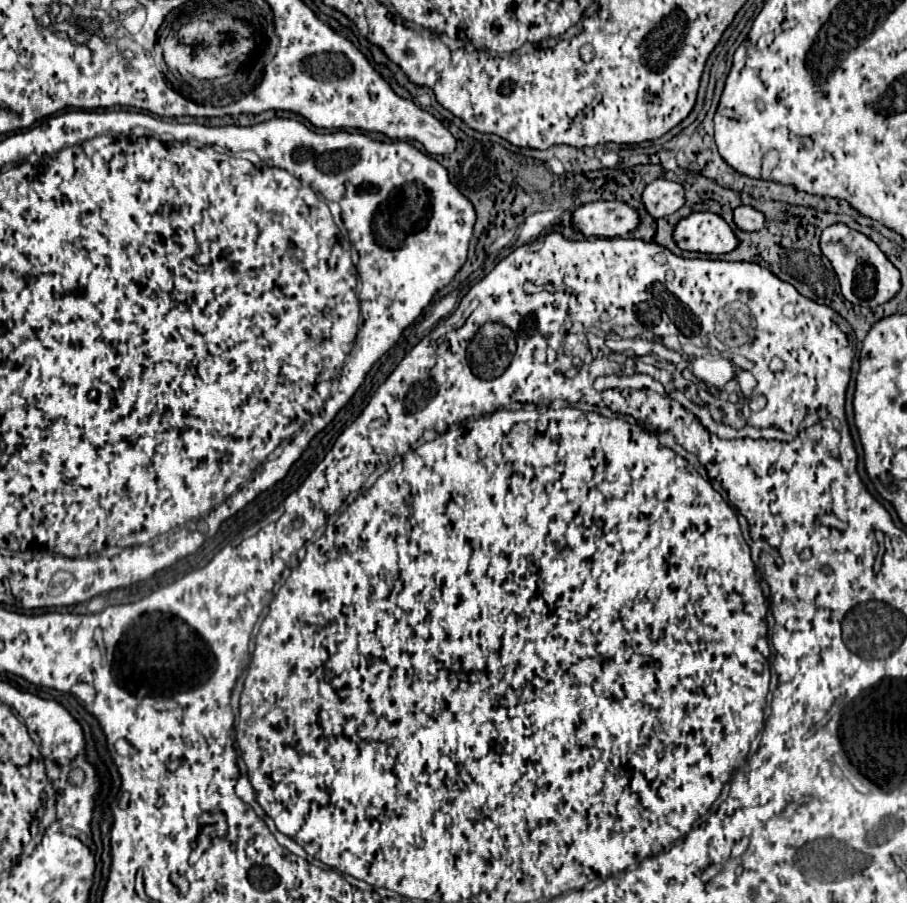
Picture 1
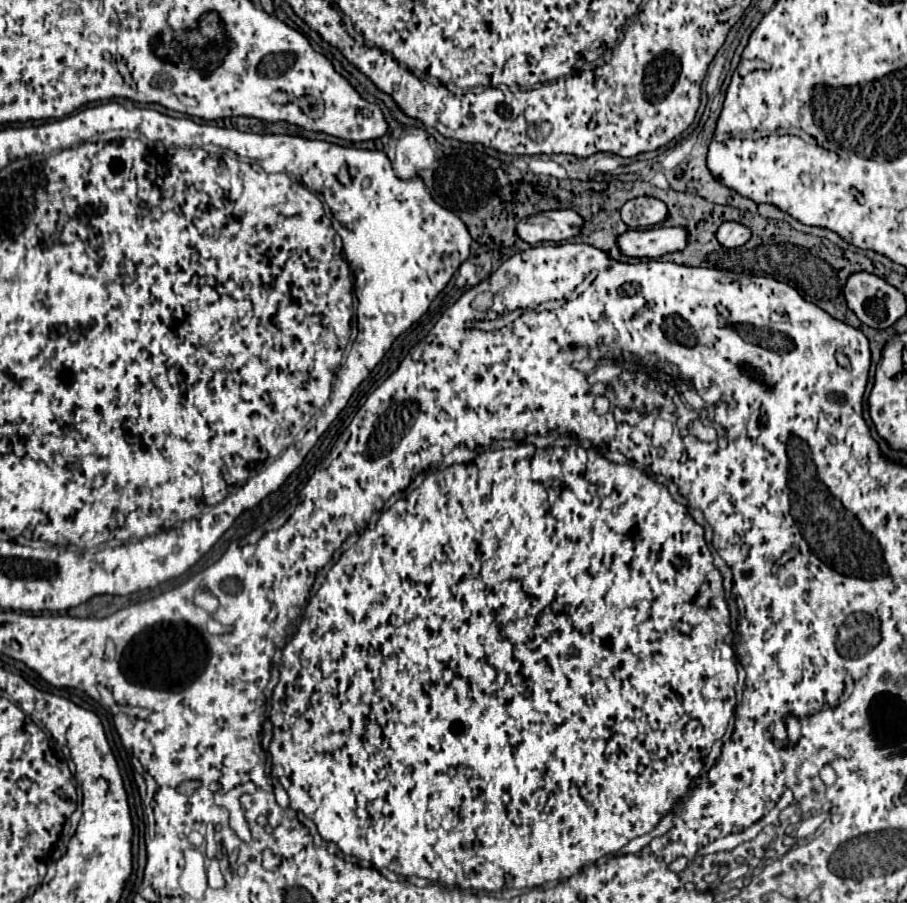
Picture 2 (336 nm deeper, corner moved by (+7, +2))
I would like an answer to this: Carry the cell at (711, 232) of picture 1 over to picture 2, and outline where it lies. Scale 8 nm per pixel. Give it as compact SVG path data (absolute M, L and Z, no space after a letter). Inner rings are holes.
M650 227L630 229L618 237L618 245L628 257L658 259L668 253L682 251L688 245L688 229L684 227Z

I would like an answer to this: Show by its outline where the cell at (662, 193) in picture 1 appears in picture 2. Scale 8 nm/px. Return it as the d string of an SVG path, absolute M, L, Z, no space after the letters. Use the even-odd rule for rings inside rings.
M636 197L624 203L622 207L622 221L630 229L642 229L662 223L666 217L666 203L656 197Z

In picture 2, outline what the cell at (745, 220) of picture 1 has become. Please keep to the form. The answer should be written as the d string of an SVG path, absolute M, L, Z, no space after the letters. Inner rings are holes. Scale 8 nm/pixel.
M724 221L716 231L716 239L722 247L740 247L750 239L750 229L738 221Z

